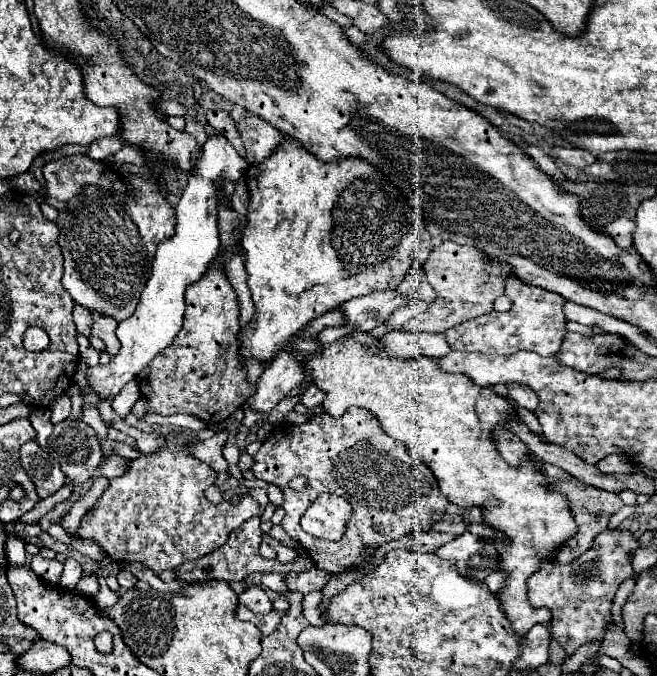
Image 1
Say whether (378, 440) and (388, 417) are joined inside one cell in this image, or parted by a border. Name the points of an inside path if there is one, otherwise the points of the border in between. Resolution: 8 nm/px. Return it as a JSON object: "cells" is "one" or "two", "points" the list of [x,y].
{"cells":"two","points":[[369,413],[373,414],[379,421],[385,434],[388,434],[396,441],[400,441]]}

